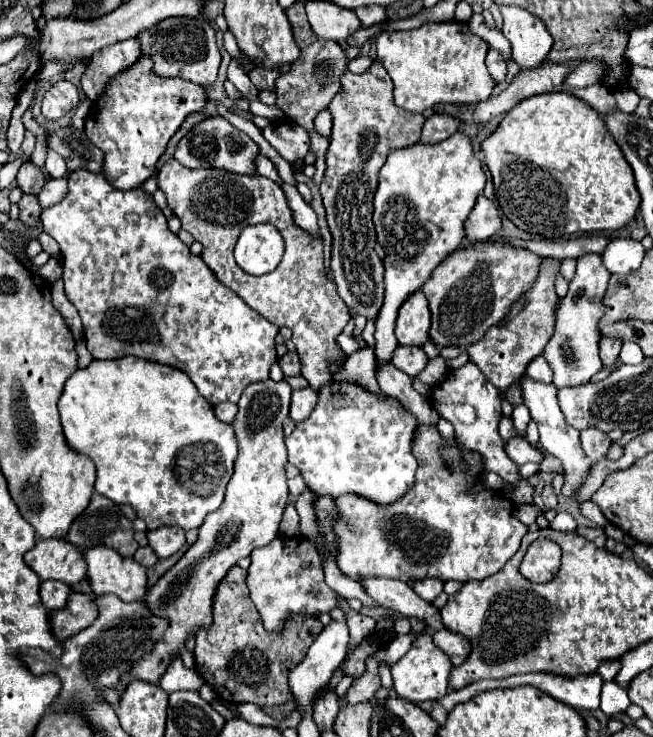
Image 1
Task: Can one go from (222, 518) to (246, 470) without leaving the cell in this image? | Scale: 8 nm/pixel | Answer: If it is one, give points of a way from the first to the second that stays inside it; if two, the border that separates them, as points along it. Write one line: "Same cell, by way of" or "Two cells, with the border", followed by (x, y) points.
Same cell, by way of (231, 492)

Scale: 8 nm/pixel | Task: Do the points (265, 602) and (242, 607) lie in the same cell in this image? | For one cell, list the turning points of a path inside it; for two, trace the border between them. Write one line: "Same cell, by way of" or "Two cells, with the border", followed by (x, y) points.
Two cells, with the border (247, 578), (246, 584), (249, 588), (250, 600), (255, 604), (261, 616), (263, 627), (267, 630)

